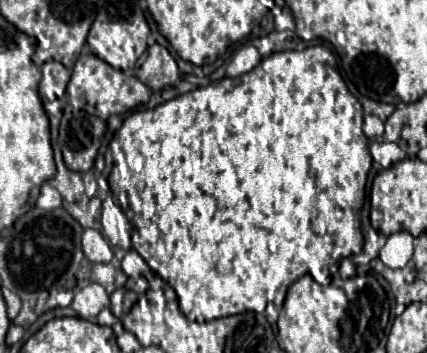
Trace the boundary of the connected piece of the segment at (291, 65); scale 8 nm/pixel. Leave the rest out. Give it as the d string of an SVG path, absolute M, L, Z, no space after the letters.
M318 44L300 52L294 52L294 50L274 52L244 76L223 78L206 87L196 88L184 96L168 100L152 110L130 114L124 120L124 128L120 128L111 140L109 145L111 150L108 149L104 154L106 166L102 174L105 177L109 176L110 190L118 200L120 208L126 212L130 206L128 218L132 226L138 230L138 234L142 236L142 240L148 244L148 248L134 248L134 250L138 250L140 256L146 258L149 267L174 288L174 292L178 294L180 310L184 312L186 318L192 318L192 320L196 318L196 322L206 322L206 320L216 320L216 318L242 314L242 312L264 312L270 302L278 306L283 305L289 286L304 274L310 274L318 284L326 286L330 284L328 276L330 276L332 260L340 261L362 251L364 236L360 230L358 214L364 204L364 188L366 188L368 170L372 166L368 138L362 129L363 122L362 105L346 88L338 72L336 56L330 48Z

